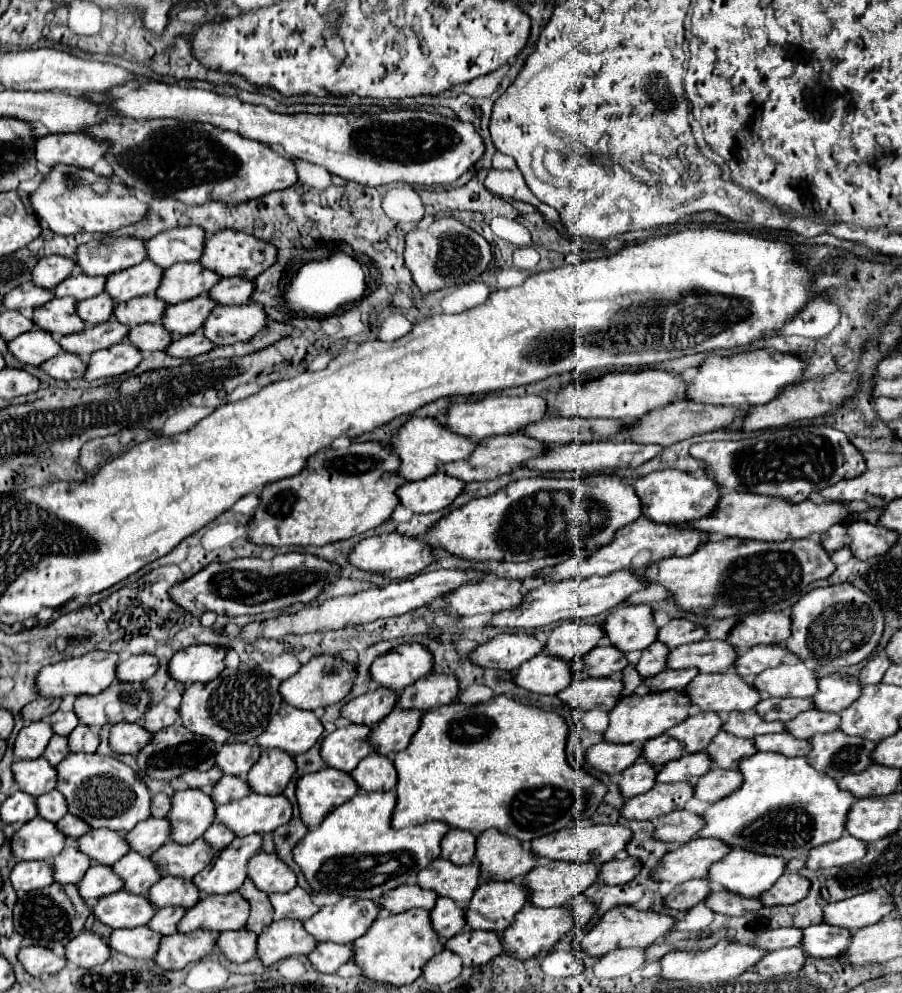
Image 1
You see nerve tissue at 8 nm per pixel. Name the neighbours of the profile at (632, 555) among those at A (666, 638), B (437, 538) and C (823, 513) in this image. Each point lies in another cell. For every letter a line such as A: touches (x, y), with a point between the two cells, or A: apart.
A: apart
B: touches (615, 534)
C: touches (694, 529)

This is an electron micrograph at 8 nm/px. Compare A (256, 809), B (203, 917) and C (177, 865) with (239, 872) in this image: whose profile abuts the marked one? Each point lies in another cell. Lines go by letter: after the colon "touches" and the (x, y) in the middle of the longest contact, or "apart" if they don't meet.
A: touches (249, 834)
B: touches (219, 894)
C: touches (205, 866)

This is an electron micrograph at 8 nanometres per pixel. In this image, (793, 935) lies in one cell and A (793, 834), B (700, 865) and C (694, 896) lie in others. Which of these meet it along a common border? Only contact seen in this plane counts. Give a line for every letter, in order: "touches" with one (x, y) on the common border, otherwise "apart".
A: apart
B: apart
C: apart

